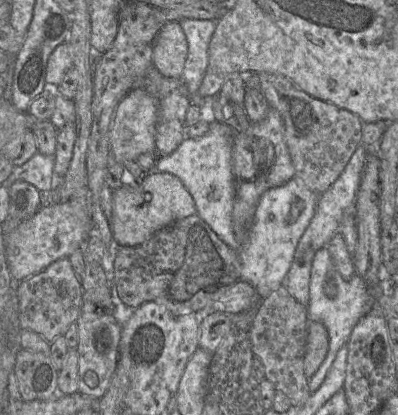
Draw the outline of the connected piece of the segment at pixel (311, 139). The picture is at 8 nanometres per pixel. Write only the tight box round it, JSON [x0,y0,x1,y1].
[257,73,362,194]

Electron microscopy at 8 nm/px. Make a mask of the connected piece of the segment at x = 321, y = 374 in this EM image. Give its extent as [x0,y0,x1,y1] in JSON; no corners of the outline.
[307,246,375,393]

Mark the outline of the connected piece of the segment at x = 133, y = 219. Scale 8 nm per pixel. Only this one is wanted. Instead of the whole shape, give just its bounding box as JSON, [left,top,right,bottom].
[113,171,196,246]

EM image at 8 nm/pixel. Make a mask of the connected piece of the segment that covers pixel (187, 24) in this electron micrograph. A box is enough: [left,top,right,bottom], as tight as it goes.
[179,19,216,109]

